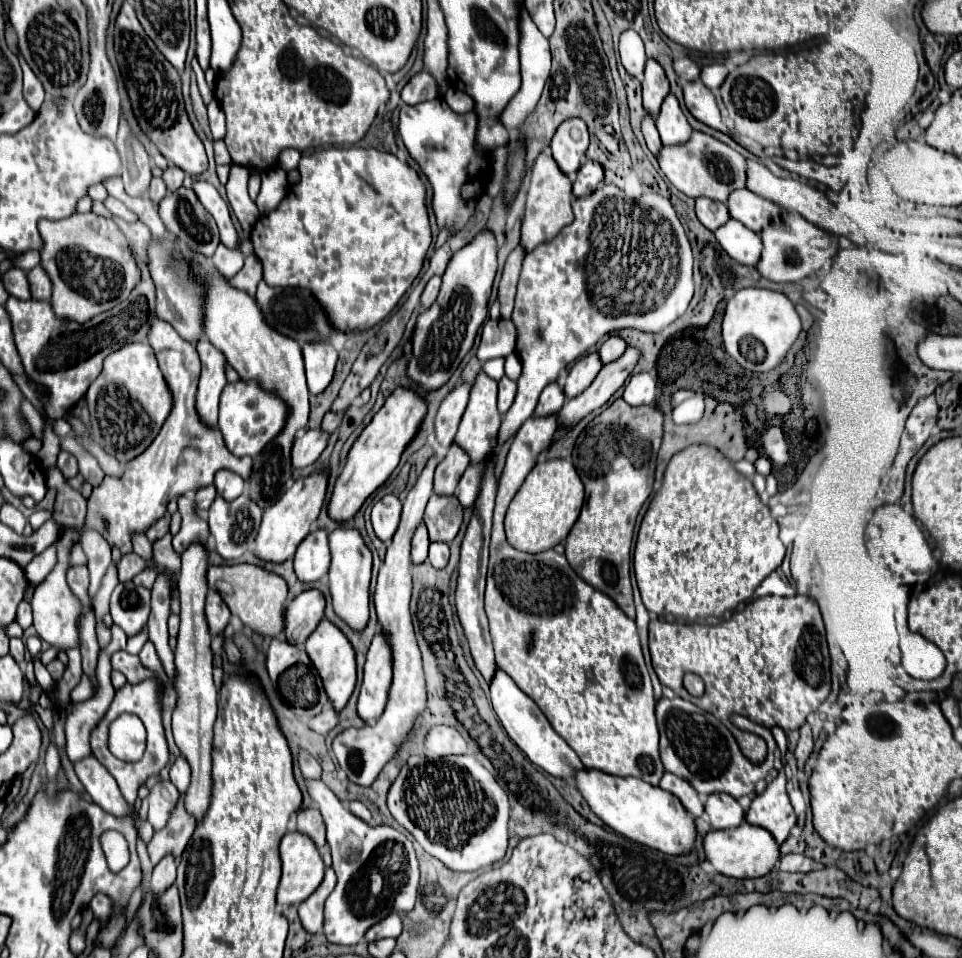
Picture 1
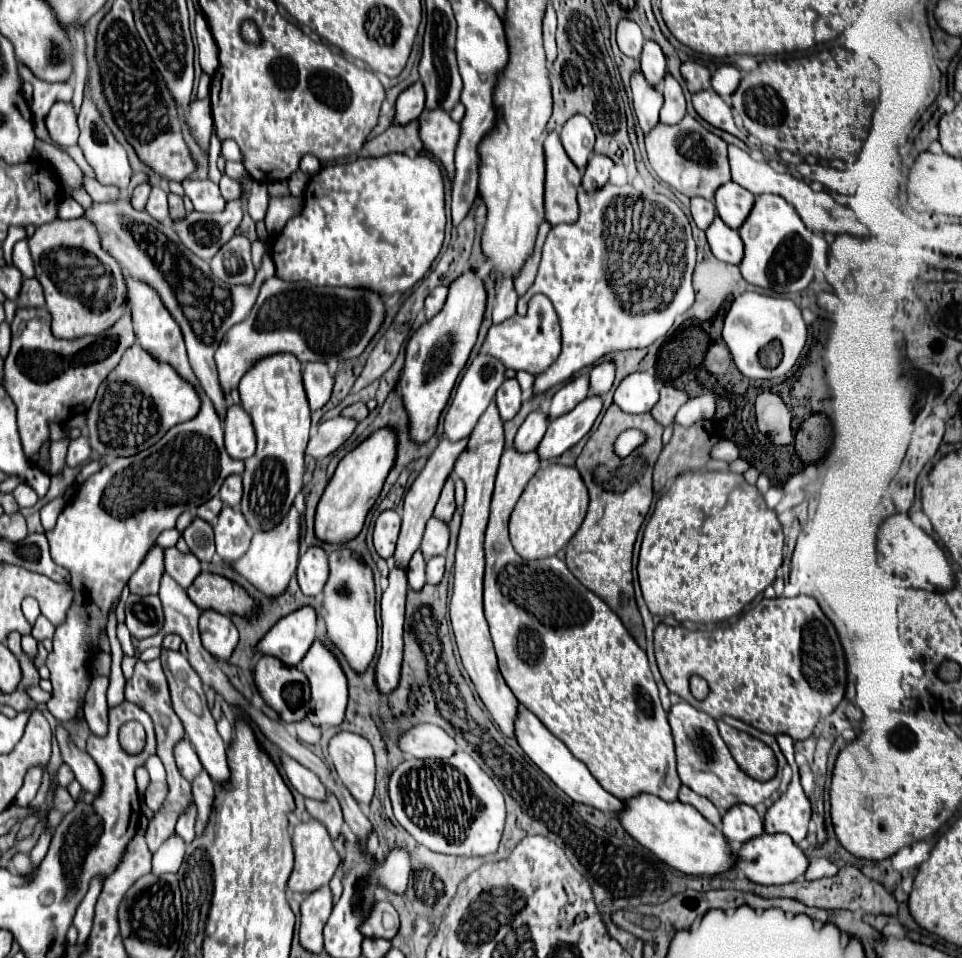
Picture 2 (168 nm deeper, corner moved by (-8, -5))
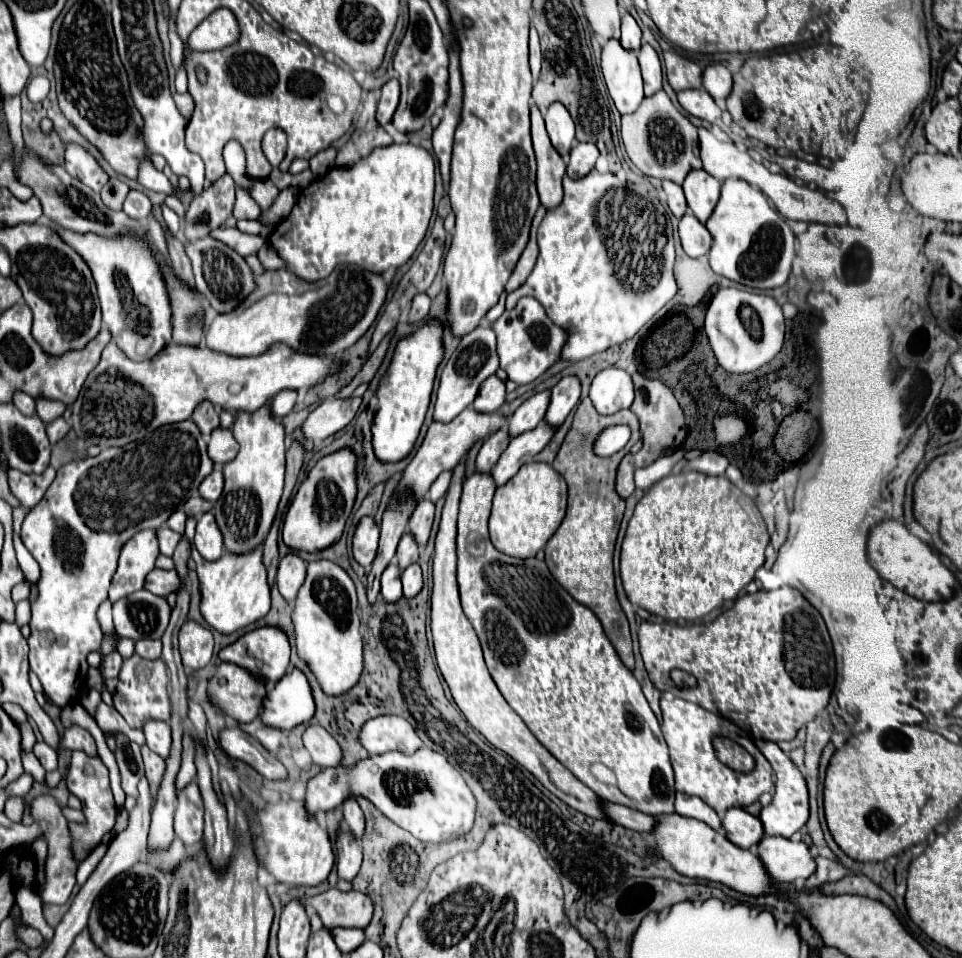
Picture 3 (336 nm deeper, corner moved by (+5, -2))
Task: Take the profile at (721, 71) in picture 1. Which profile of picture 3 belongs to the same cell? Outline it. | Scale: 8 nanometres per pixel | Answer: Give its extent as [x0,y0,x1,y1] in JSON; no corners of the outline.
[703,64,731,102]

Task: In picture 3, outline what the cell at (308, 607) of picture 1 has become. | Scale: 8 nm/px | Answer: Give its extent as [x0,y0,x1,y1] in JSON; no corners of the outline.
[217,628,289,684]

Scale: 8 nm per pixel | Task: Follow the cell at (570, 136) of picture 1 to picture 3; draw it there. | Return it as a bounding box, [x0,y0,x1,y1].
[545,102,575,158]

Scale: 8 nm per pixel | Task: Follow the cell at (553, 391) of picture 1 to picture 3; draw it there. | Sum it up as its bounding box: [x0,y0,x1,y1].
[475,430,509,474]

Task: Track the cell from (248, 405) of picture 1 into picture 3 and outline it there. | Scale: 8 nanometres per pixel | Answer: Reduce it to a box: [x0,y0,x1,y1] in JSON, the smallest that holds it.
[209,428,237,466]

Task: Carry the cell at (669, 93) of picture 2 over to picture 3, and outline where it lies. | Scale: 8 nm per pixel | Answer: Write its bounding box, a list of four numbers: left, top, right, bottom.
[637,42,661,94]

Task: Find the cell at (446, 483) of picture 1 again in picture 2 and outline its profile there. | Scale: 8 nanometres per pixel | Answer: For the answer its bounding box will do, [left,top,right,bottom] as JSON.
[434,477,456,521]

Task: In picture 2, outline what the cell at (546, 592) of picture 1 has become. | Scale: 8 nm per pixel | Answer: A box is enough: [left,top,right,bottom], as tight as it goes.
[484,449,682,801]

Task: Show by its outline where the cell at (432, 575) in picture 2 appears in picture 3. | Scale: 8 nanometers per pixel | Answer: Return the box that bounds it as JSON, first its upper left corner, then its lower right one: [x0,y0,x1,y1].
[401,564,423,598]

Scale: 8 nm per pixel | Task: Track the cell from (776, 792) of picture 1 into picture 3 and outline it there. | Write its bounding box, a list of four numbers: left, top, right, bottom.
[755,740,809,838]

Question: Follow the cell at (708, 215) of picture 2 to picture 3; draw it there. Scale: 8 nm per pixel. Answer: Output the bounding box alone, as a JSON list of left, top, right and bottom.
[661,180,687,218]

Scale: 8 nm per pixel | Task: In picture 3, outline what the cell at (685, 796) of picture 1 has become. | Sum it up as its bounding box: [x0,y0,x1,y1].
[675,792,721,830]

